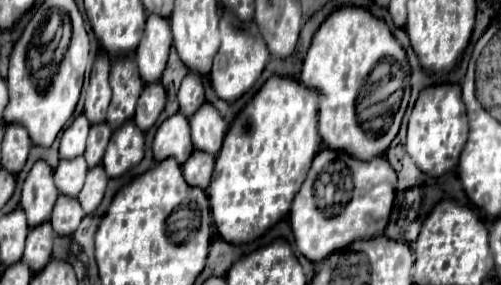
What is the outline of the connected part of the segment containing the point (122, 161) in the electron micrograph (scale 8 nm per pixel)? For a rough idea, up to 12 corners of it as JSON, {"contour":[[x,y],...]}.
{"contour":[[127,121],[113,131],[103,167],[121,177],[143,159],[143,133]]}

